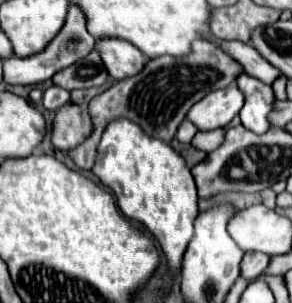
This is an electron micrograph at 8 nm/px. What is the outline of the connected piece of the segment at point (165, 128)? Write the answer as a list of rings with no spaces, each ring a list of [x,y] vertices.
[[[195,40],[191,44],[191,56],[159,56],[145,62],[143,70],[127,80],[115,82],[111,88],[107,88],[103,94],[95,96],[89,102],[89,114],[93,120],[93,134],[89,140],[85,140],[81,146],[69,150],[69,158],[75,162],[81,170],[91,170],[97,156],[99,136],[103,134],[103,128],[117,118],[129,118],[131,122],[139,124],[143,132],[151,138],[159,138],[165,144],[169,144],[179,128],[179,124],[185,120],[185,114],[189,108],[199,102],[207,92],[227,88],[235,82],[237,74],[241,74],[243,68],[227,56],[221,48],[215,44]]]

